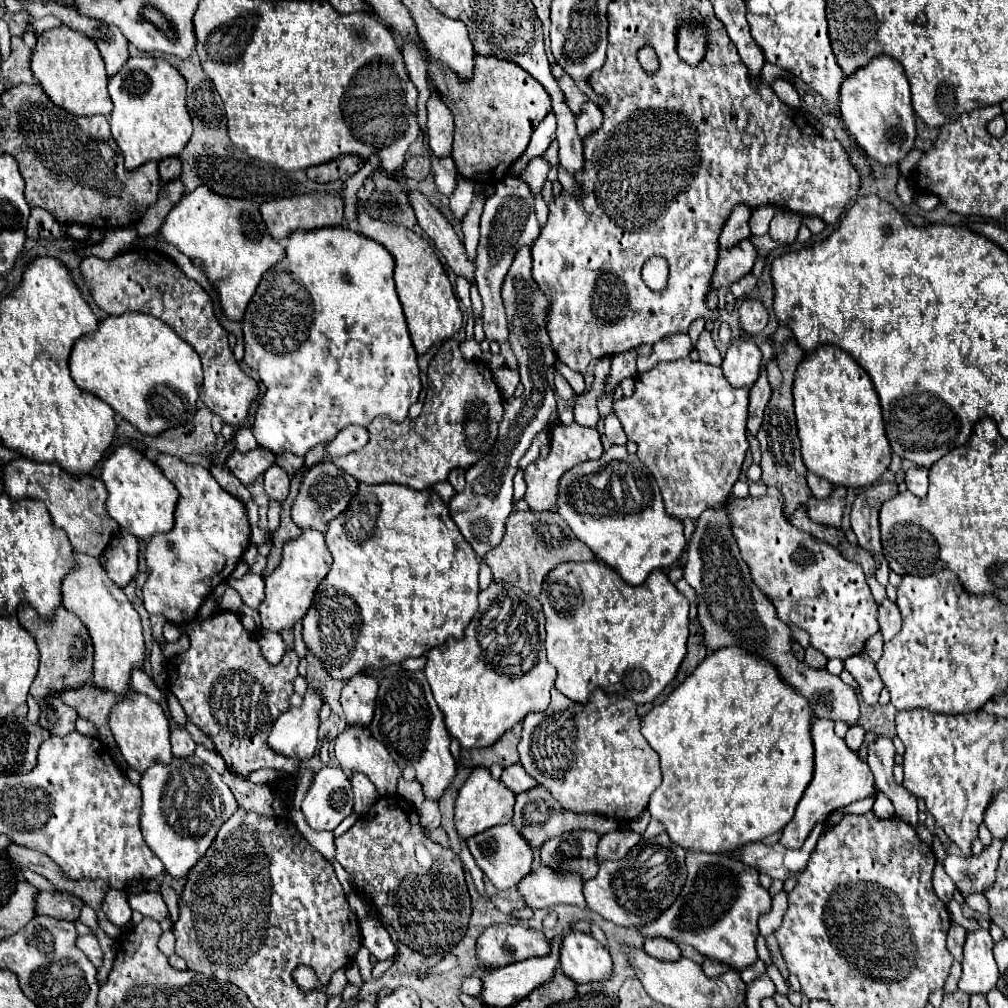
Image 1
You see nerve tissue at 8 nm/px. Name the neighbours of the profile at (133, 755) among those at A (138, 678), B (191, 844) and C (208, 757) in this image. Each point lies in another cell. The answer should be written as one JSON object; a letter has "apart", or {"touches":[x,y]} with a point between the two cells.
{"A":{"touches":[145,695]},"B":{"touches":[158,763]},"C":"apart"}

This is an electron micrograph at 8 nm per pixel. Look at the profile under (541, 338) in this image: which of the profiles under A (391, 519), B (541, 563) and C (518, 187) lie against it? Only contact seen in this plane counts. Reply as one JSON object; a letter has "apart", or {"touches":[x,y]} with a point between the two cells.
{"A":{"touches":[461,533]},"B":{"touches":[502,536]},"C":{"touches":[502,286]}}

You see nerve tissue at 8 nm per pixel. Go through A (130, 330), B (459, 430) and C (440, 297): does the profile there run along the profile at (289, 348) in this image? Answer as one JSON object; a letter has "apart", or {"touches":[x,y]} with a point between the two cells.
{"A":"apart","B":{"touches":[388,417]},"C":{"touches":[395,287]}}

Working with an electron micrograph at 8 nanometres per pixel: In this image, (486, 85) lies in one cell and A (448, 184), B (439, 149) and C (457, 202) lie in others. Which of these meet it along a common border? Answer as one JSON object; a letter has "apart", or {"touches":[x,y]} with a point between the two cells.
{"A":{"touches":[455,165]},"B":{"touches":[452,120]},"C":{"touches":[467,178]}}

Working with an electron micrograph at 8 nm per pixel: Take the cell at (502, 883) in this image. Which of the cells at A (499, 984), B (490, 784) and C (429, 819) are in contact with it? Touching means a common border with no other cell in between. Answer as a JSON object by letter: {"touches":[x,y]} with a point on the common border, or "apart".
{"A":"apart","B":{"touches":[488,828]},"C":"apart"}

